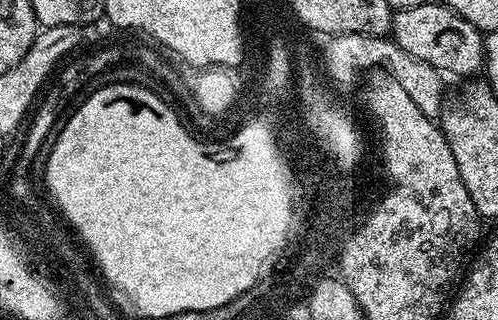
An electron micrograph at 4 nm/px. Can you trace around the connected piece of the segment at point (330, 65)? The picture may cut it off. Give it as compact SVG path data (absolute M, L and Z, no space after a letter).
M344 32L341 36L332 37L328 43L329 45L325 48L325 66L323 62L323 68L325 72L329 71L329 76L335 83L349 84L352 80L357 79L360 81L366 74L380 70L386 72L391 78L395 78L395 82L399 82L399 86L407 90L407 94L411 96L415 106L423 110L423 114L434 118L442 115L443 105L446 103L445 84L441 81L442 73L427 62L407 54L407 50L403 50L396 40L389 36L368 36L367 34Z

